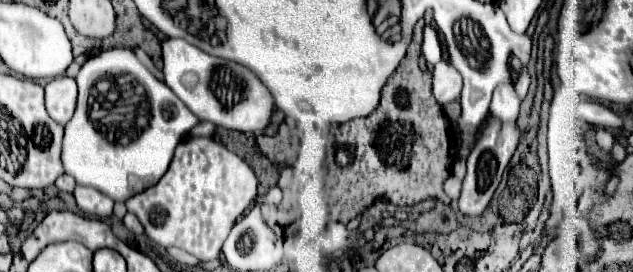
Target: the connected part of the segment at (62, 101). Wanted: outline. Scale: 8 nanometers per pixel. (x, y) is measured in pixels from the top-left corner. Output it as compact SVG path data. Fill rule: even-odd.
M68 76L54 78L46 84L46 110L52 120L56 120L60 126L66 126L76 110L76 96L78 86L76 80Z

